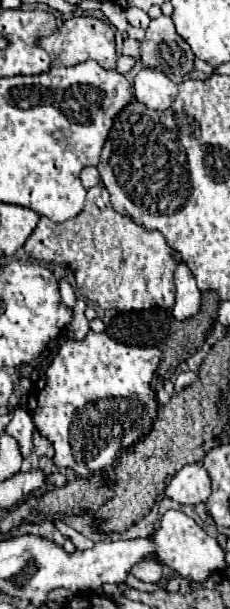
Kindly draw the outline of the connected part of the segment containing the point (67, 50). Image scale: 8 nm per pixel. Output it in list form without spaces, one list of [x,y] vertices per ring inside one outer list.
[[[71,17],[53,35],[39,37],[35,41],[35,45],[45,49],[51,55],[51,59],[63,67],[73,67],[73,65],[89,61],[89,59],[97,61],[103,69],[115,69],[115,63],[117,63],[113,31],[105,21],[95,19],[95,17]]]

